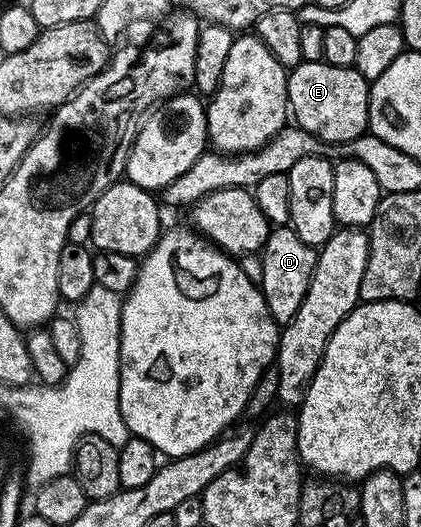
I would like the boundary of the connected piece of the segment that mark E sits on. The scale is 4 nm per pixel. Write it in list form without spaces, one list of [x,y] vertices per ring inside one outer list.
[[[302,61],[290,67],[287,76],[287,104],[294,125],[323,142],[342,144],[368,133],[370,95],[369,80],[354,66]]]

